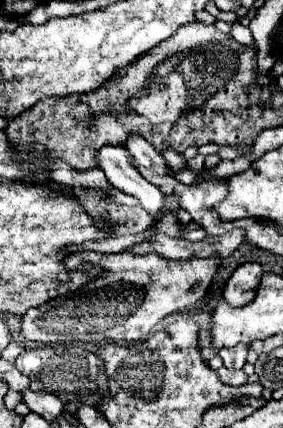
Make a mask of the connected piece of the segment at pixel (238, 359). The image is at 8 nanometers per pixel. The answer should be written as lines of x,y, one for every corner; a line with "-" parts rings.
240,343
233,348
222,348
218,354
228,369
242,369
247,362
248,346

